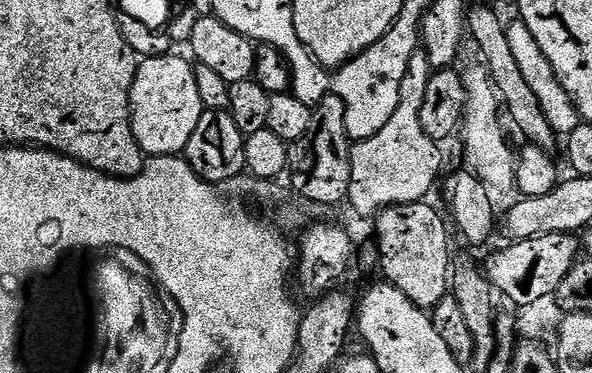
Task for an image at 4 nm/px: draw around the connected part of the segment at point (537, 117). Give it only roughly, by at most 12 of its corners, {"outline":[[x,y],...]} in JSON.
{"outline":[[498,19],[467,20],[505,110],[545,151],[558,136]]}

